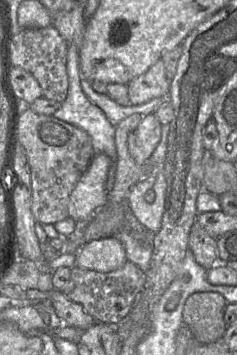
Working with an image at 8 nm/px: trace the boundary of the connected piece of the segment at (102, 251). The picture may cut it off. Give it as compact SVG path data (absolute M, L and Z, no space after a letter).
M112 236L85 244L77 252L75 266L108 273L121 268L127 261L122 243Z

